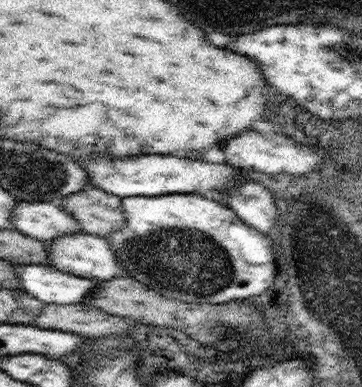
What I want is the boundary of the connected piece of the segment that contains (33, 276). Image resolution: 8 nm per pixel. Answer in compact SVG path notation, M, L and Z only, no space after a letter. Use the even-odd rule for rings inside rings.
M34 263L33 265L19 266L16 268L20 277L20 287L25 294L40 299L44 304L71 304L83 302L94 292L97 281L81 276L65 273L53 265Z

